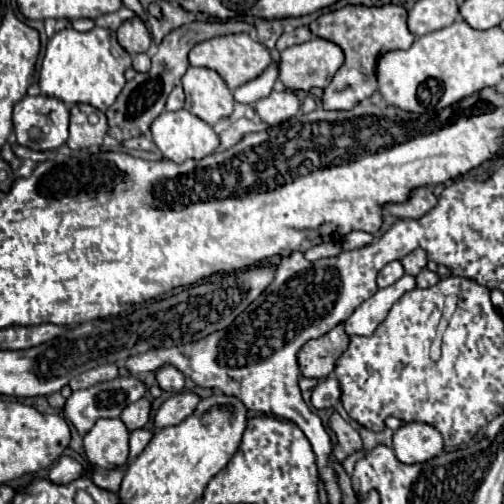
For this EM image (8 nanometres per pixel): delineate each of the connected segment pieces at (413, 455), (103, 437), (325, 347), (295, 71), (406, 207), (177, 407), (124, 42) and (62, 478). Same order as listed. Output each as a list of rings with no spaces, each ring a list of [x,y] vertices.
[[[405,423],[393,435],[393,449],[401,463],[425,463],[443,453],[443,437],[425,423]]]
[[[99,419],[83,437],[87,459],[101,469],[121,469],[129,459],[129,431],[121,419]]]
[[[344,323],[322,337],[305,343],[297,359],[301,375],[307,379],[327,379],[337,365],[337,357],[346,351],[347,345],[349,335],[345,332]]]
[[[315,37],[281,51],[279,81],[289,91],[309,91],[313,87],[325,89],[341,63],[343,51],[335,43]]]
[[[421,187],[421,189],[413,191],[413,195],[407,203],[387,205],[385,211],[399,219],[417,219],[417,217],[423,217],[425,213],[429,213],[429,209],[433,209],[433,205],[437,205],[437,197],[433,195],[433,189]]]
[[[177,393],[173,397],[169,397],[157,411],[155,415],[155,427],[163,429],[163,427],[171,427],[171,425],[179,425],[181,421],[185,421],[185,417],[193,415],[197,405],[199,405],[199,395],[197,393]]]
[[[133,17],[129,21],[125,21],[119,29],[117,29],[117,41],[119,45],[129,53],[129,55],[137,55],[149,49],[151,45],[151,35],[145,27],[145,23],[139,17]]]
[[[61,457],[57,465],[49,471],[49,481],[55,485],[67,485],[83,475],[83,467],[73,457]]]

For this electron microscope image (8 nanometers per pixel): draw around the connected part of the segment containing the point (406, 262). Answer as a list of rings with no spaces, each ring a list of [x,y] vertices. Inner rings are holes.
[[[415,249],[415,251],[411,251],[409,255],[405,255],[401,259],[401,265],[403,265],[407,275],[417,277],[419,271],[423,271],[427,267],[427,253],[423,249]]]

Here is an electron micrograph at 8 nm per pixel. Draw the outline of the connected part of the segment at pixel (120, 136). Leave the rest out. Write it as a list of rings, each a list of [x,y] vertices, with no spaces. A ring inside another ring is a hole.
[[[189,23],[189,25],[183,25],[175,31],[171,31],[159,45],[157,53],[153,55],[153,65],[147,73],[137,73],[131,81],[125,83],[125,87],[121,89],[121,93],[117,95],[117,101],[105,111],[107,115],[107,121],[109,121],[109,135],[113,139],[117,139],[119,143],[131,139],[131,137],[141,137],[149,131],[151,123],[155,121],[157,115],[163,113],[165,109],[165,101],[167,101],[167,95],[171,93],[171,89],[175,85],[181,83],[187,67],[189,67],[189,61],[187,61],[187,53],[193,45],[205,41],[205,39],[211,39],[211,37],[219,37],[219,35],[229,35],[229,33],[235,33],[239,27],[235,23]]]

